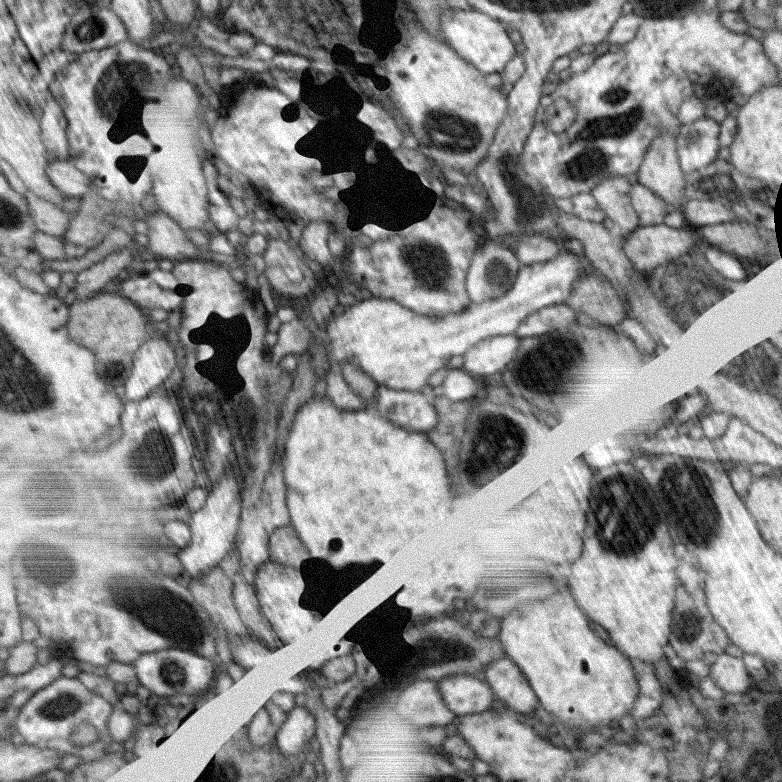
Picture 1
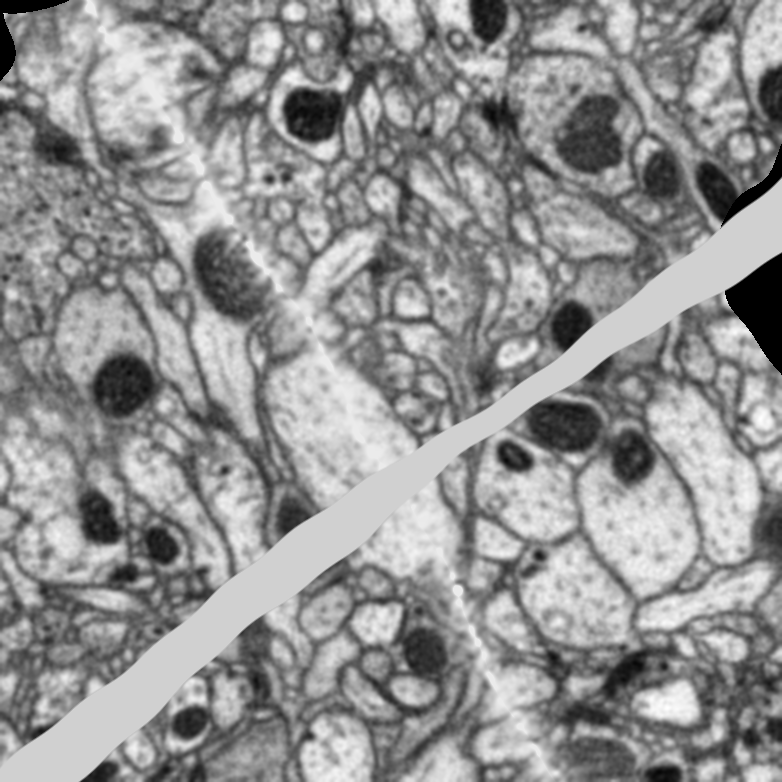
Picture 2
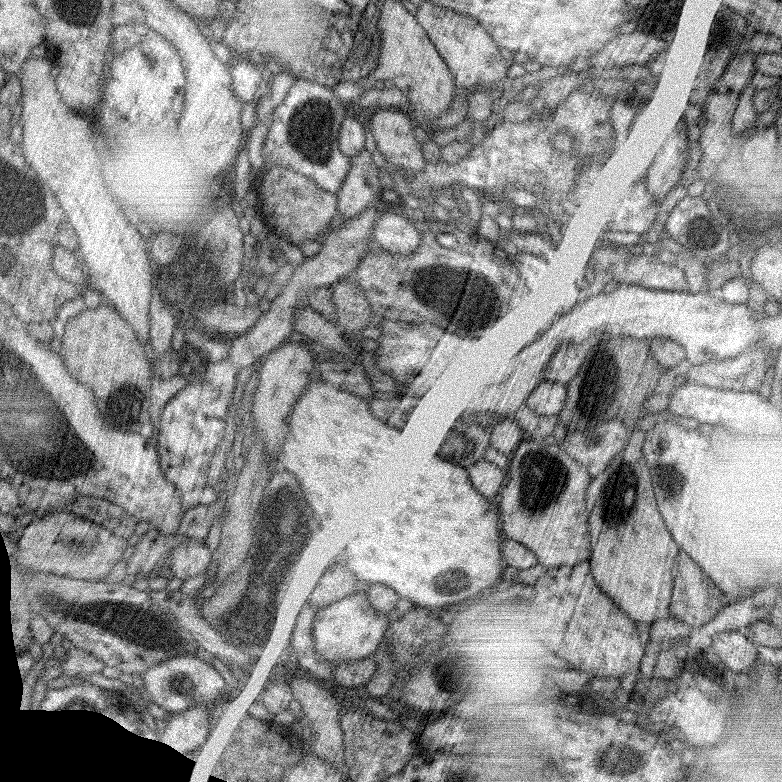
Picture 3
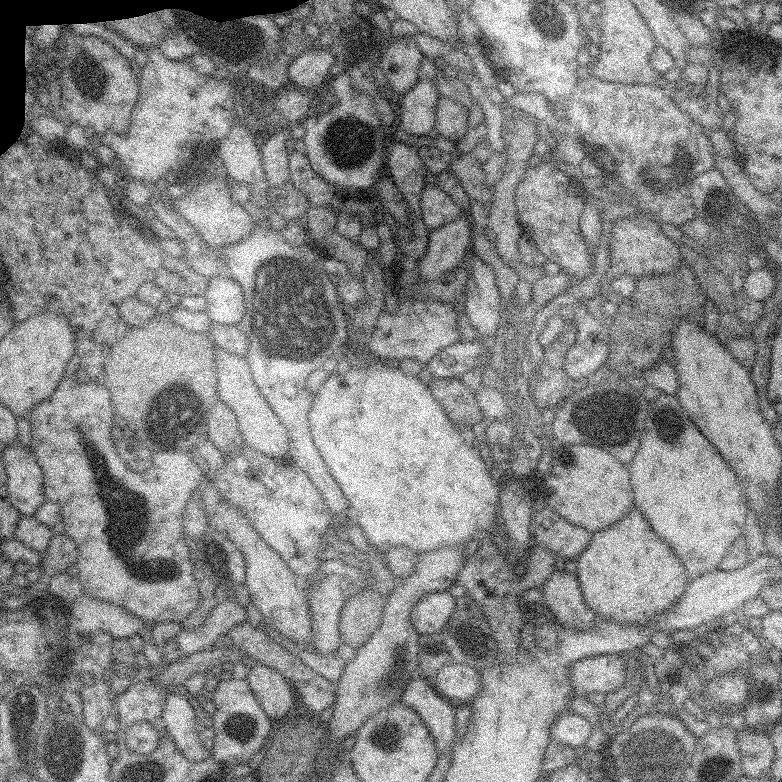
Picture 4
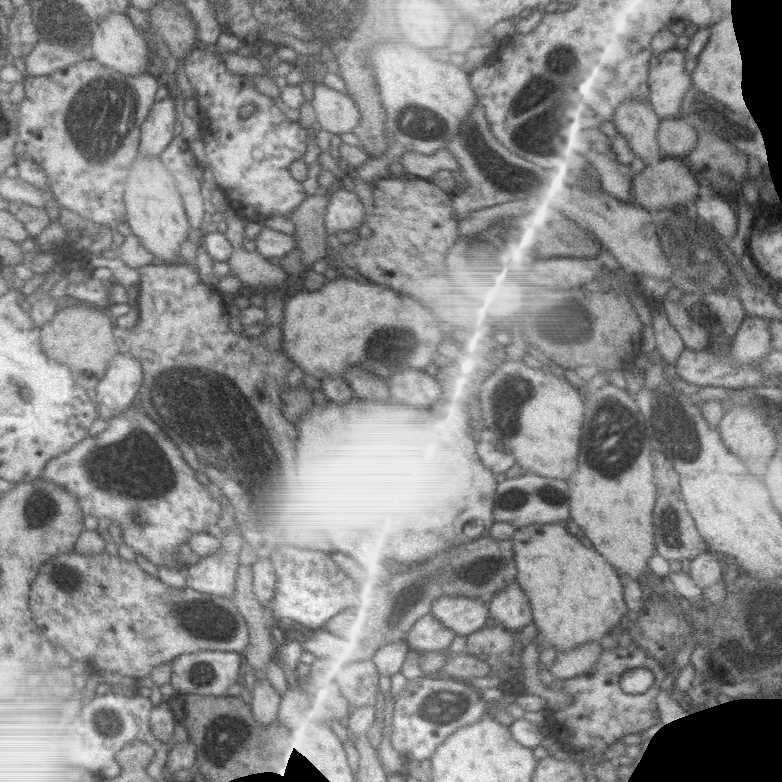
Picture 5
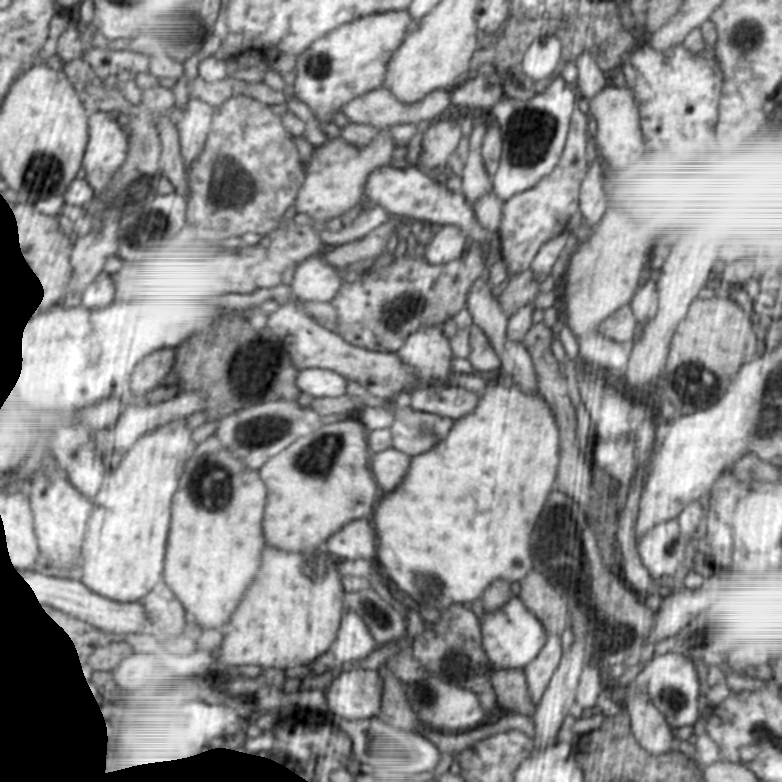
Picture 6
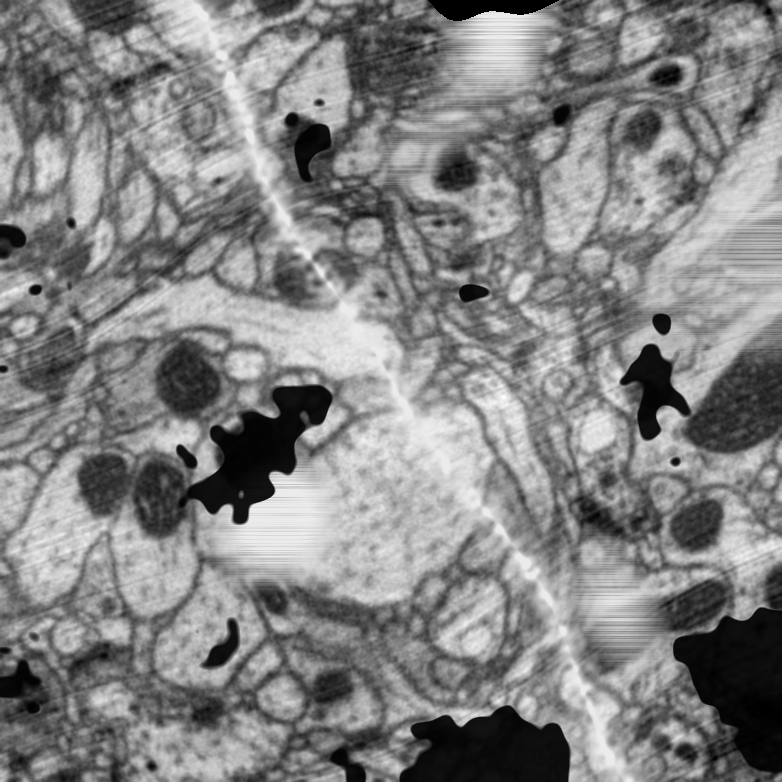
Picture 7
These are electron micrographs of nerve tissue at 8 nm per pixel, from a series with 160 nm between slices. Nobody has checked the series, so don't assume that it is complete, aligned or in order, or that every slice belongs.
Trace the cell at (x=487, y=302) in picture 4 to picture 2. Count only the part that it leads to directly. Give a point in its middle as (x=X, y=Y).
(x=411, y=300)

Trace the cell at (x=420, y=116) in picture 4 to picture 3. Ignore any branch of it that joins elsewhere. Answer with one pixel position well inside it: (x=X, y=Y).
(x=360, y=189)

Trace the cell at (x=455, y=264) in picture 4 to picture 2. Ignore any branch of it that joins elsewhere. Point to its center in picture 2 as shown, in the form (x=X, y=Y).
(x=354, y=248)

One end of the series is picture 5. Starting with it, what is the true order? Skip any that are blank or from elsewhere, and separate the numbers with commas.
5, 1, 7, 3, 6, 2, 4

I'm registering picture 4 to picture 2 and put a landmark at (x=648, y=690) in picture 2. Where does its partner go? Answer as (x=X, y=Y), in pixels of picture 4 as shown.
(x=703, y=682)

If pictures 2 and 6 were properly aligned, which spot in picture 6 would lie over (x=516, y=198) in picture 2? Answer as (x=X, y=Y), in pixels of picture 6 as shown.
(x=310, y=236)

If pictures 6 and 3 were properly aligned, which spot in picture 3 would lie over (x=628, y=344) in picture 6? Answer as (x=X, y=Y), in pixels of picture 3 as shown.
(x=180, y=344)

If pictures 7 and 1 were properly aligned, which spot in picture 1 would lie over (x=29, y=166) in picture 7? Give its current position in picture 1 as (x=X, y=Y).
(x=725, y=128)

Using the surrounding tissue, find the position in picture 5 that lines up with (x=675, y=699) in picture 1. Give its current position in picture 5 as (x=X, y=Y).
(x=655, y=592)

